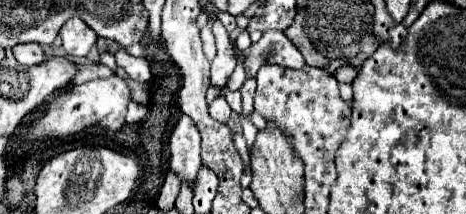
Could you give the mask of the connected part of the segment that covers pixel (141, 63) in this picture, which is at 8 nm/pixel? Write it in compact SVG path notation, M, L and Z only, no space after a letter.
M119 50L115 54L115 60L117 60L117 66L129 74L129 78L133 78L137 82L147 82L151 78L149 62L145 58L133 58L125 50Z

